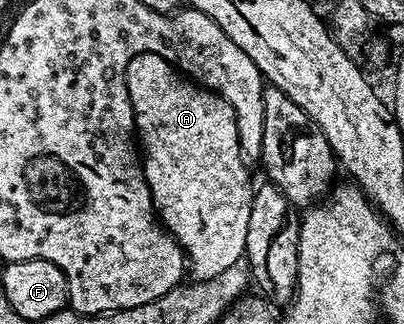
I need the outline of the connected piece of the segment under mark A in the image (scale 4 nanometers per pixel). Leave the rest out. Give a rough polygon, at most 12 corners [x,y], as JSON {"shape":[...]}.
{"shape":[[163,54],[127,92],[194,279],[242,261],[255,189],[231,104]]}

